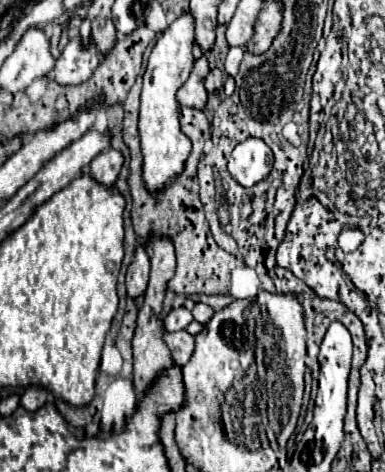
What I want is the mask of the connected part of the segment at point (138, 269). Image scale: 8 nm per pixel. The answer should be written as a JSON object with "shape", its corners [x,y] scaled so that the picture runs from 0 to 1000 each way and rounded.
{"shape":[[[371,519],[356,523],[345,557],[330,566],[330,621],[351,633],[377,621],[387,595],[387,540]]]}

